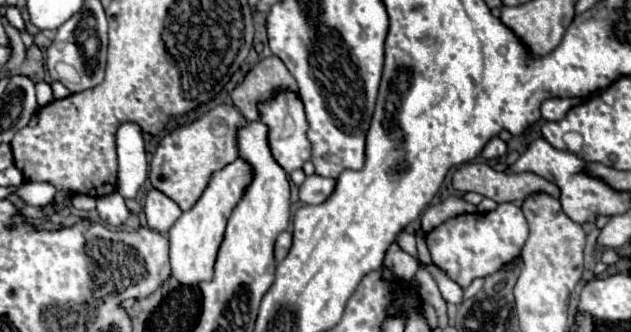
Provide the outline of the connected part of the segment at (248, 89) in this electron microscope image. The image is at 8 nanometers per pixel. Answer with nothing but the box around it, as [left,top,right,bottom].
[231,55,297,121]

